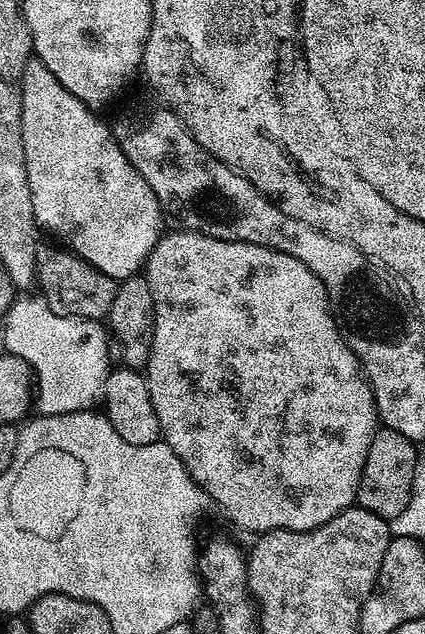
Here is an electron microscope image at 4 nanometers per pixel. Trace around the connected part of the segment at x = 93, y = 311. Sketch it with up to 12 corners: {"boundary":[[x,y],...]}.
{"boundary":[[67,247],[36,249],[54,314],[103,321],[118,281]]}

